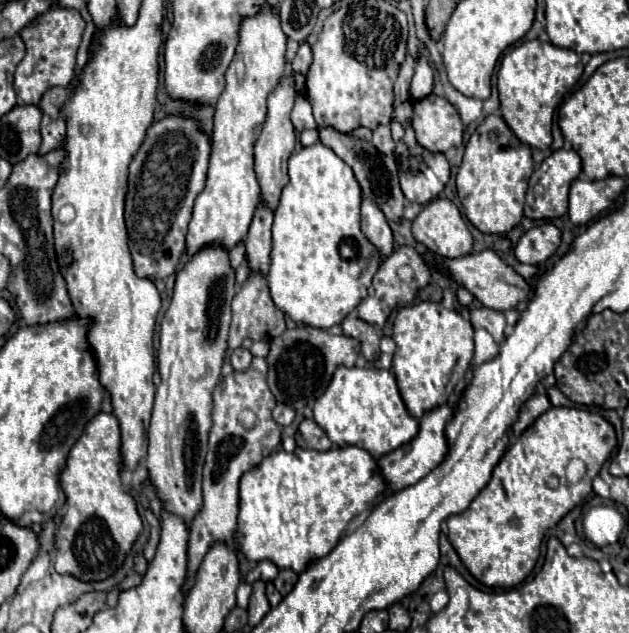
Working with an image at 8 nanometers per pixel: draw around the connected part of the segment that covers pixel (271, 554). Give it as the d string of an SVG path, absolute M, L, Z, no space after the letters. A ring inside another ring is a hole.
M332 446L328 452L306 448L296 448L294 452L278 450L240 480L240 548L250 562L272 560L278 568L292 568L300 574L310 560L326 556L336 546L336 540L340 540L348 524L368 510L384 494L386 486L388 484L378 470L374 456L358 446Z

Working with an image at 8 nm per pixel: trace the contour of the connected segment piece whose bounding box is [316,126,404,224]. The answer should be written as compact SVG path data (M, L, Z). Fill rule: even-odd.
M316 128L318 134L320 134L320 142L328 148L332 148L352 170L354 170L354 176L356 180L360 182L360 188L362 188L362 194L366 198L370 198L386 216L388 222L396 222L400 224L402 220L402 210L404 210L404 198L402 198L402 190L400 190L400 184L398 184L398 170L396 170L396 162L394 158L390 156L384 156L382 152L376 152L376 148L372 148L370 142L366 140L358 140L354 138L352 134L346 134L346 132L336 132L334 128Z

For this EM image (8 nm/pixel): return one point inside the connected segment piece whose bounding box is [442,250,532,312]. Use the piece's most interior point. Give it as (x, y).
(498, 286)

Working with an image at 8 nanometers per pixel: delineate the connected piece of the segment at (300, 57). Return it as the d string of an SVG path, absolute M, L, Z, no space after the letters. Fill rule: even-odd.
M302 42L302 44L300 44L300 50L298 50L298 54L296 54L296 58L292 60L292 70L306 74L310 62L312 62L312 50L310 50L310 44L308 44L308 42Z

